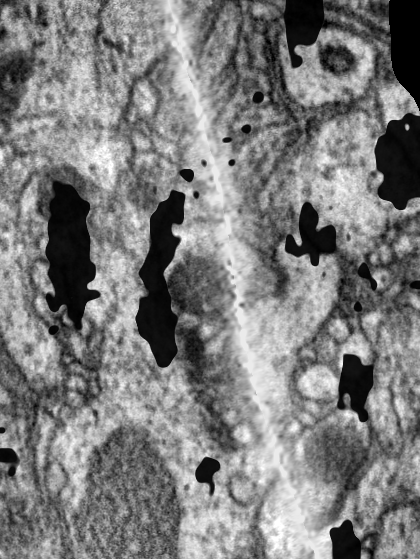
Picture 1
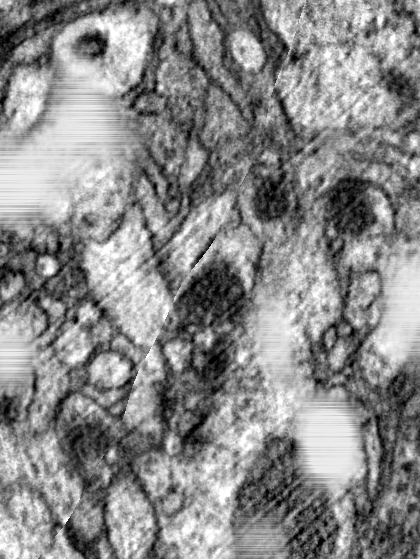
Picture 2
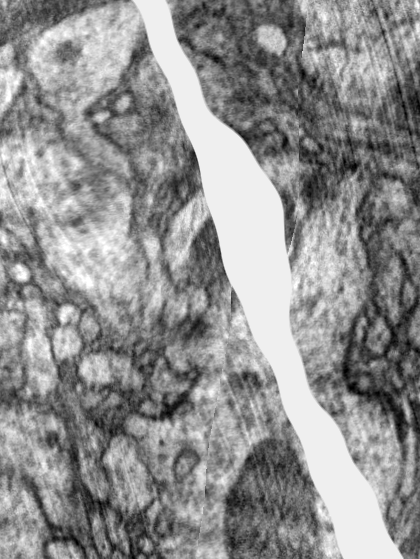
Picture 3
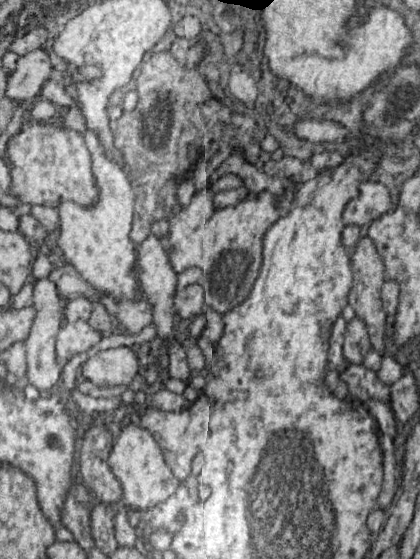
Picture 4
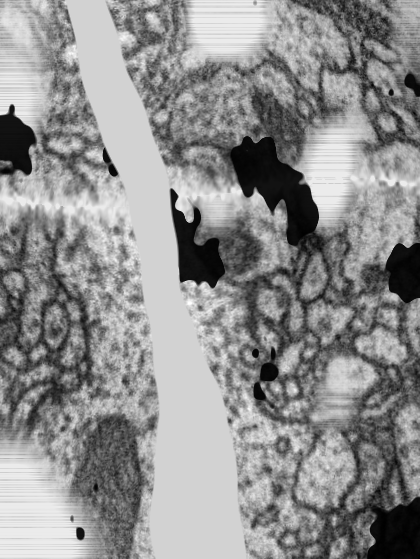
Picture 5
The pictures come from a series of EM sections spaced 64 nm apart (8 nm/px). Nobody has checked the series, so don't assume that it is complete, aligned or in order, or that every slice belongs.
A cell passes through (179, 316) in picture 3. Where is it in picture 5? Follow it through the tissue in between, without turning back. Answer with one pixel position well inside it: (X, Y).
(271, 302)

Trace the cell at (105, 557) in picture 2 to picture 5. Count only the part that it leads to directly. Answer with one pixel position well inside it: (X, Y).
(341, 546)

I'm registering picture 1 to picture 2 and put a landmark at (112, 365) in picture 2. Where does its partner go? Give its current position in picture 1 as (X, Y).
(313, 376)

